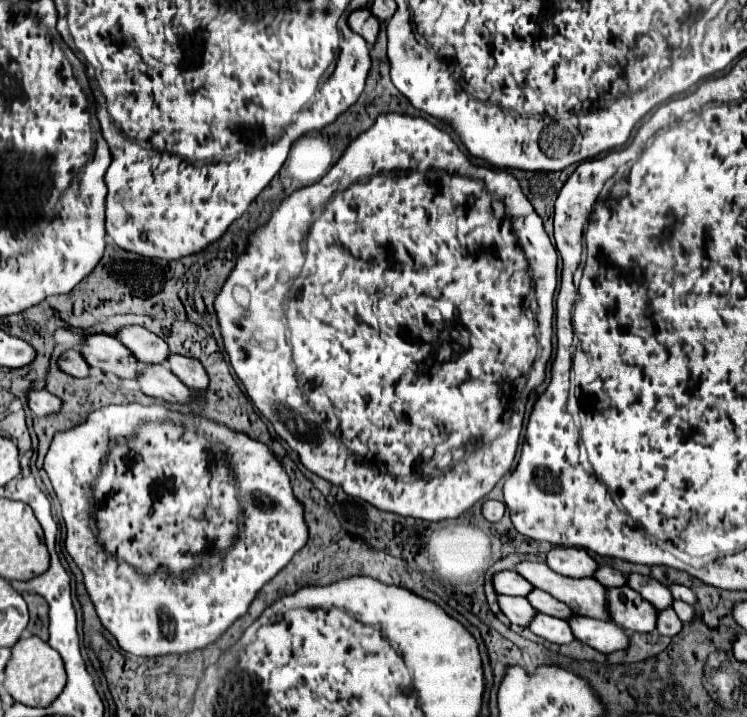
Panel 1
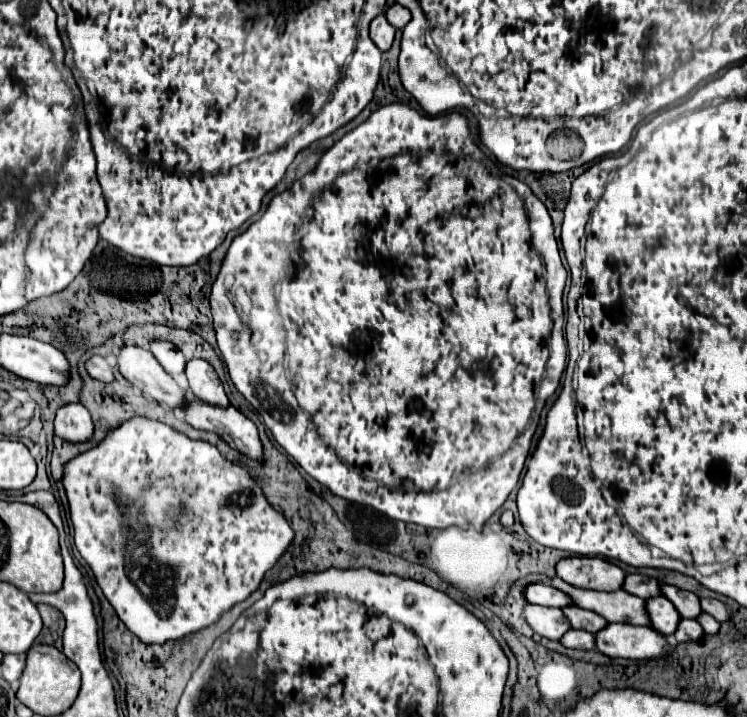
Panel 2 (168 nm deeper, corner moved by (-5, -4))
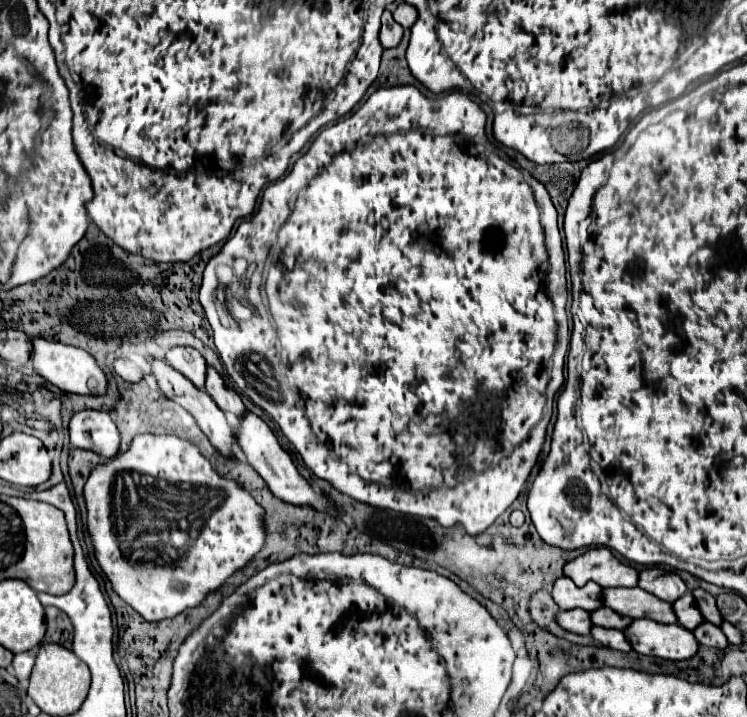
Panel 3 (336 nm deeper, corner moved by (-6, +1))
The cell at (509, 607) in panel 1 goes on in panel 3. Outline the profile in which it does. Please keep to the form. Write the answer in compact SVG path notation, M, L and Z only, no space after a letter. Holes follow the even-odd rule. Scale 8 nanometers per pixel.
M570 609L570 611L562 611L558 615L558 623L578 635L590 635L592 629L592 621L590 621L590 613L584 609Z

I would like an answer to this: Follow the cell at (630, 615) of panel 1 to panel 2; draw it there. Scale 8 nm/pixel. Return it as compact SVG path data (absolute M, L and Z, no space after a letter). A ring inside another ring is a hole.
M653 596L645 600L645 610L649 614L651 620L651 628L663 636L673 634L677 628L677 620L681 620L677 616L677 610L673 608L673 604L669 604L669 600L665 600L665 596Z

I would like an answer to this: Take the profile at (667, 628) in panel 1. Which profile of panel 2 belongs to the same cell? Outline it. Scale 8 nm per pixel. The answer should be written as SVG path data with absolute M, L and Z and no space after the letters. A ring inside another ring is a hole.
M681 620L673 636L677 638L677 642L691 642L691 640L699 640L703 636L703 630L697 624L697 620Z

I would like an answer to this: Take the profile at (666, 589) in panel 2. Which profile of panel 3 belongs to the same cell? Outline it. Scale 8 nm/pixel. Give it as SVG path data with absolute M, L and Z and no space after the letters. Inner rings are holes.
M696 589L696 591L692 591L692 595L696 597L696 603L698 603L698 609L702 611L704 619L720 627L724 619L722 619L722 615L720 615L718 607L716 607L716 597L714 597L714 595L710 595L710 593L706 593L704 589Z

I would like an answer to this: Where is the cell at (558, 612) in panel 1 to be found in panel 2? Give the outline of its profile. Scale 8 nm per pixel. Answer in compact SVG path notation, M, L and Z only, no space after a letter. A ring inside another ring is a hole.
M565 606L561 610L563 610L565 618L571 622L571 626L577 628L577 630L587 630L587 632L595 634L601 628L607 626L607 620L601 618L601 616L597 616L595 612L587 612L587 610L577 608L577 606Z

